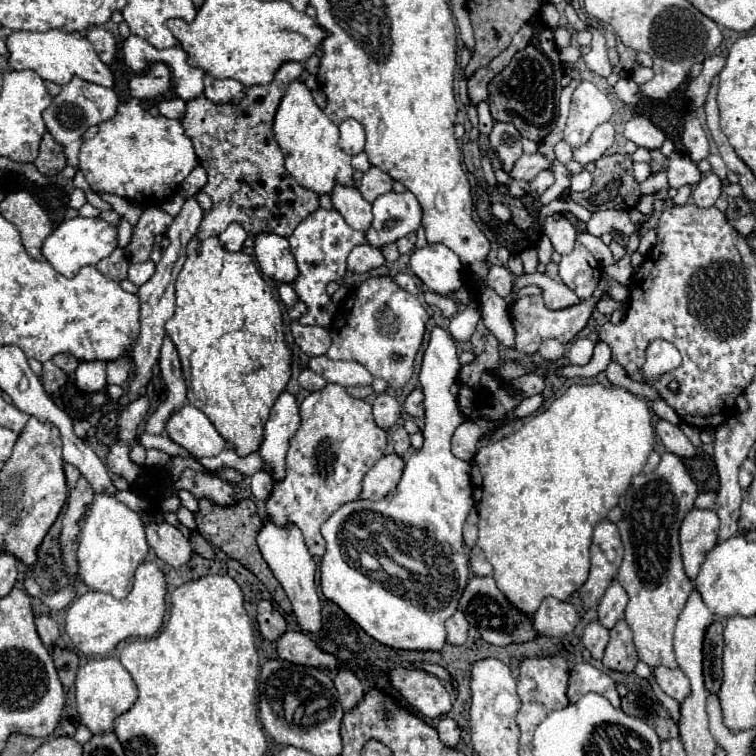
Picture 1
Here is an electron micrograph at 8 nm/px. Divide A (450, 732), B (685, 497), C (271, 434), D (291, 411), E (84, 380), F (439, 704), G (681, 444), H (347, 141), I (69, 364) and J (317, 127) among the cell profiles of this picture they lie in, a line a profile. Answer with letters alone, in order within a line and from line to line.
A
B
C D
E
F
G
H
I
J

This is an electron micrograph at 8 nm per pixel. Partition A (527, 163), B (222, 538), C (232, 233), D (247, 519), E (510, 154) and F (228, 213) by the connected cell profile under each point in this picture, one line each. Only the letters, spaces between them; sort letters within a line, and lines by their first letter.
A
B D
C
E
F

